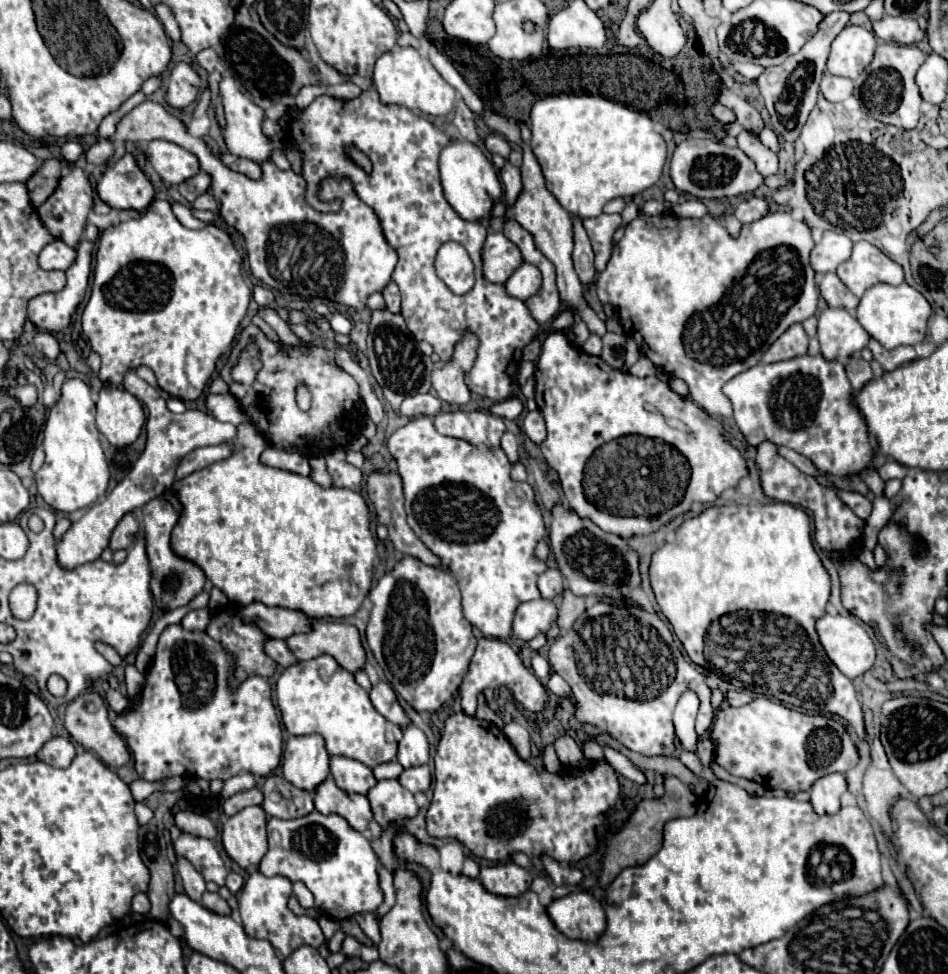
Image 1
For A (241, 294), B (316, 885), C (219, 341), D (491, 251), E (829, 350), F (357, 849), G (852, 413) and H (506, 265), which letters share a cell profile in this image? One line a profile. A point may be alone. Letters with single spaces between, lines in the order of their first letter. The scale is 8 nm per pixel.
A C
B F
D H
E
G

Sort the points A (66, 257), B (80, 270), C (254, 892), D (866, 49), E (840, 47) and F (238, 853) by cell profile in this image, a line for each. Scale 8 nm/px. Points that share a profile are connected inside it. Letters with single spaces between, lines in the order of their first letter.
A
B
C
D E
F

